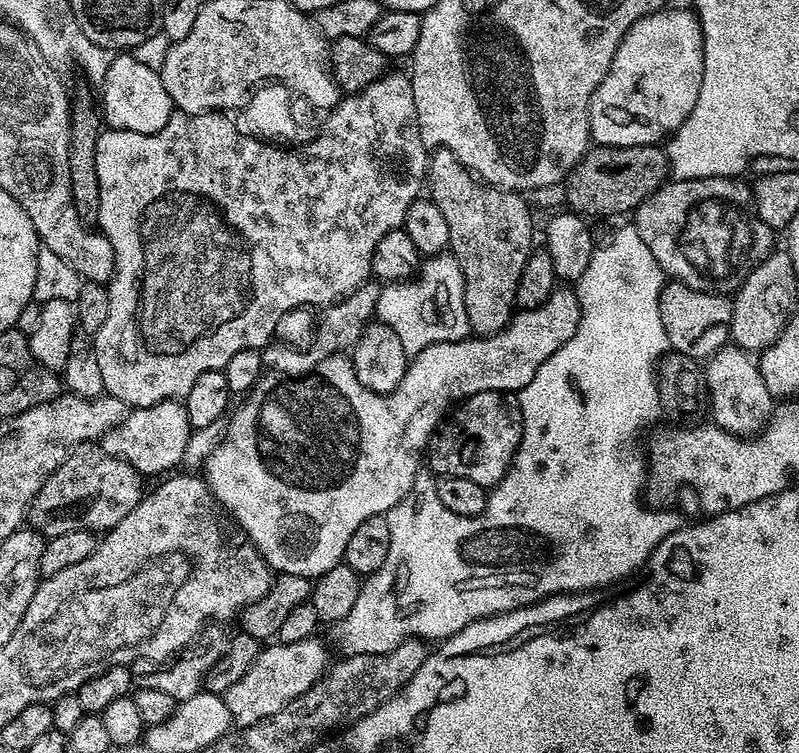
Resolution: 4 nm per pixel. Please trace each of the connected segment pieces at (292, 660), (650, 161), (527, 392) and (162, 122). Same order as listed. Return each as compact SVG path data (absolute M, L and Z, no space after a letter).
M320 638L299 640L293 644L272 642L261 647L254 666L250 666L250 670L246 670L230 690L222 693L233 725L245 728L278 714L278 710L294 702L294 698L306 694L306 690L310 690L329 667L328 652Z
M639 144L617 148L592 146L589 147L588 153L576 163L563 188L565 187L564 192L568 195L567 207L585 218L620 216L623 212L635 213L637 206L643 200L650 198L656 191L664 187L669 176L668 153L660 144Z
M634 226L620 228L605 244L597 243L590 258L588 275L578 281L576 297L582 306L582 318L578 322L578 330L566 346L554 350L542 366L538 366L538 374L526 382L526 386L518 393L518 403L522 414L522 438L518 450L512 459L508 473L489 491L486 510L477 516L459 516L454 510L446 510L442 502L438 502L436 489L437 477L432 474L417 474L414 486L386 513L390 526L390 550L386 553L386 562L382 562L382 570L367 577L360 585L358 599L350 609L350 614L342 618L337 624L331 625L330 632L336 639L344 656L358 654L386 654L394 650L404 640L419 638L425 642L443 642L458 634L474 621L487 616L497 616L503 612L512 612L515 608L525 608L527 604L537 604L548 596L562 596L569 592L590 592L604 590L607 584L619 585L627 581L633 574L643 569L644 563L650 558L653 550L664 541L672 532L677 532L682 526L682 520L676 512L667 512L664 508L647 508L640 504L640 487L646 484L646 460L642 455L642 448L636 445L640 431L647 424L661 415L659 390L657 388L657 365L665 353L669 351L666 330L662 326L660 313L660 295L666 283L664 272L658 266L654 254L650 254L650 246L642 242L638 230Z
M134 54L113 55L99 88L98 104L102 109L103 123L108 128L134 130L134 134L154 134L170 122L174 105L170 94L166 94L166 86L162 86L159 71L146 66Z

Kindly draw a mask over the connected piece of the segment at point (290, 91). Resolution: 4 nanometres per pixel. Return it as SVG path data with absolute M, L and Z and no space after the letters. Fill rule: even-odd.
M280 76L256 80L249 85L245 99L240 104L226 104L223 107L224 111L233 114L236 129L248 136L286 144L308 143L315 137L314 124L316 122L317 125L318 115L332 110L328 104L316 104L308 92L300 92L300 88L296 88L296 80L280 80Z

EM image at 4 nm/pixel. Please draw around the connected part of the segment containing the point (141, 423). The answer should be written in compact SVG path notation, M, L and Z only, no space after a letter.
M163 400L154 406L131 409L128 417L119 426L100 437L98 446L106 454L117 456L134 466L141 477L159 477L161 474L171 473L175 469L172 467L183 461L186 444L193 431L183 403L180 400Z

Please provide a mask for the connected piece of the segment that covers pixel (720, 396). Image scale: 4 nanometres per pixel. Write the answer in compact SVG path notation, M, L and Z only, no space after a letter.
M725 346L708 357L703 371L708 384L711 419L736 436L751 438L763 432L772 416L774 398L770 390L766 390L766 382L762 382L759 363L743 348Z

